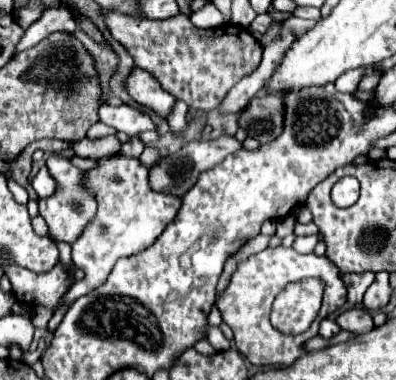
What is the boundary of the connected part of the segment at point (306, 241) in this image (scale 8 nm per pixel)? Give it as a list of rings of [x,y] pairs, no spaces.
[[[298,236],[292,244],[292,248],[300,254],[310,254],[314,250],[314,246],[318,244],[318,236]]]

